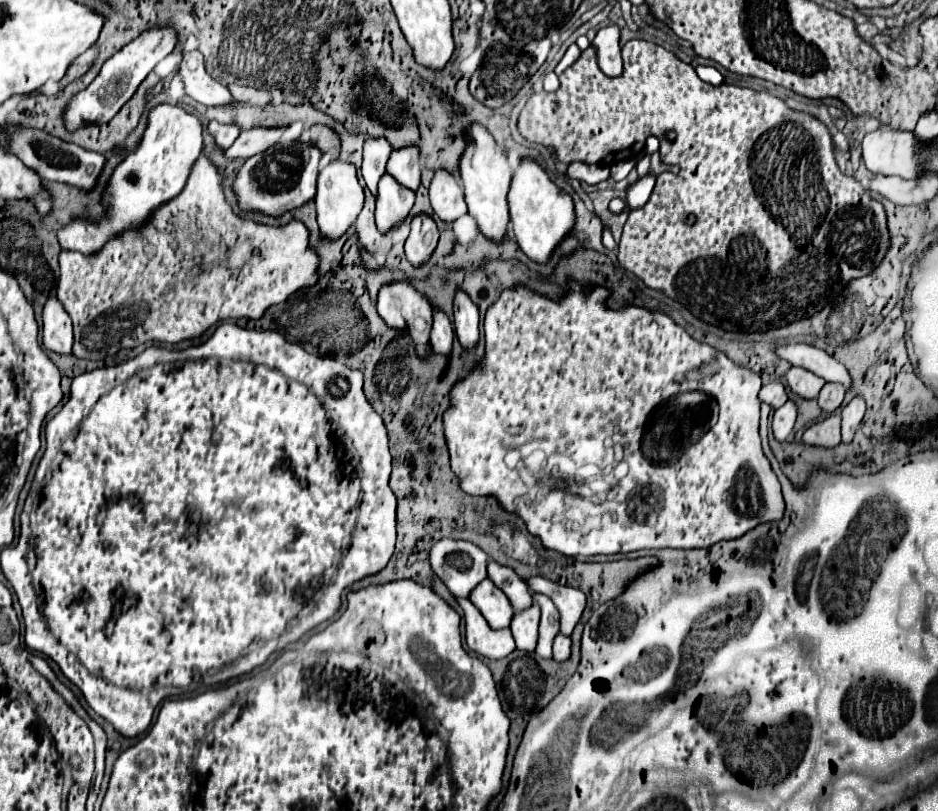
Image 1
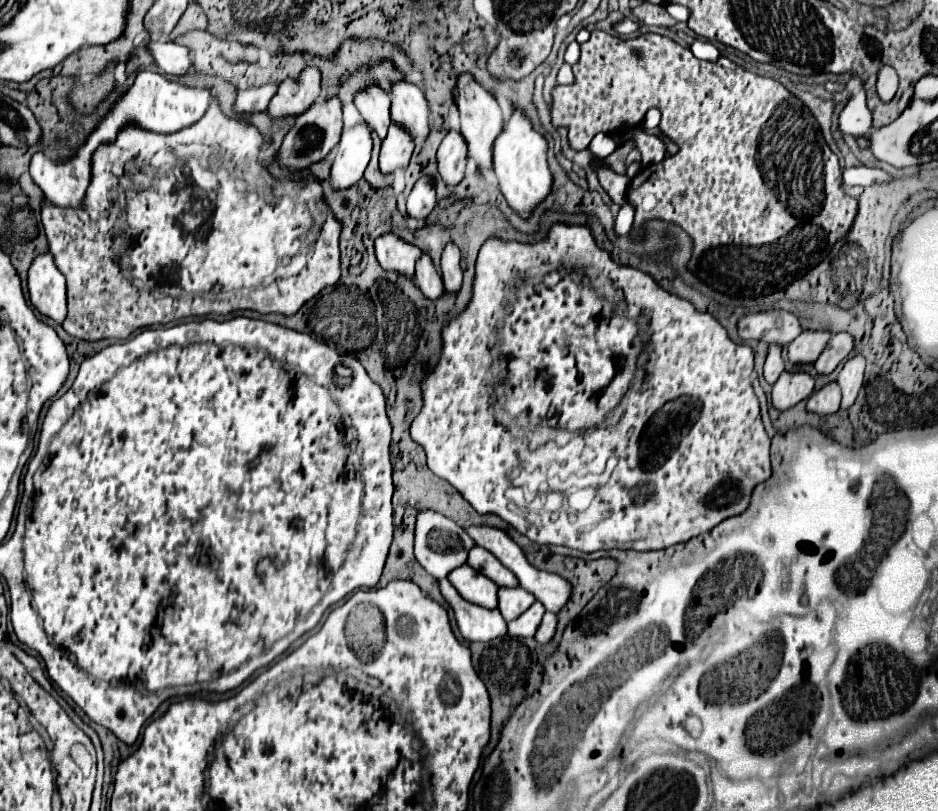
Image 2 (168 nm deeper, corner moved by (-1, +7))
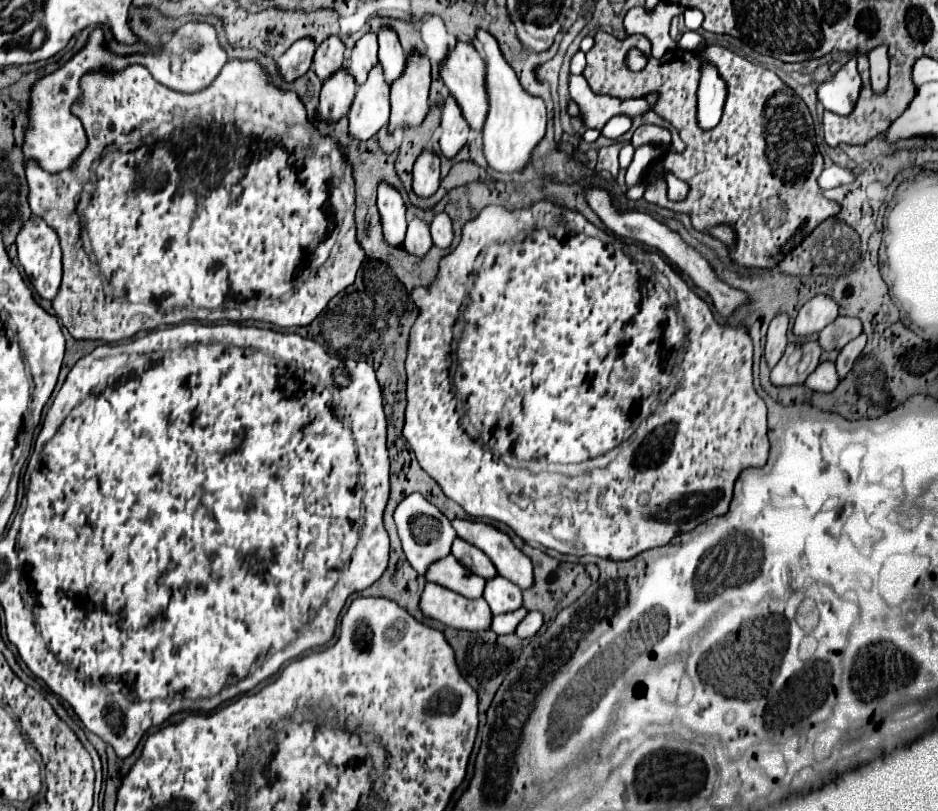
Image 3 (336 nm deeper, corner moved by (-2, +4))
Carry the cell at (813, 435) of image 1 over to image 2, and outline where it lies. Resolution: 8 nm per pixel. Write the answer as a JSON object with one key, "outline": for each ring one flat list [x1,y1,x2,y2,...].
{"outline":[[829,384,823,390,815,392,807,400,807,412,819,414,823,418,837,414,841,408,841,390,837,384]]}

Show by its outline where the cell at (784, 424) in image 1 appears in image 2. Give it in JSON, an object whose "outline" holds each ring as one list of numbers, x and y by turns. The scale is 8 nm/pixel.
{"outline":[[783,372,781,378,773,386,771,402,775,408,779,408,783,412,787,408,793,408,795,404,805,400,807,396,811,396,813,388,815,388,815,380,809,374,805,374,805,372,793,372,793,374]]}

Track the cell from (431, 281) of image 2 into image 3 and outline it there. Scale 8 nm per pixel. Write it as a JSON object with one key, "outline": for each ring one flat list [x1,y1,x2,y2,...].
{"outline":[[412,217,408,221,406,229,406,239,404,239,404,249,414,253,414,255,424,255,432,247,432,237,430,237,430,227,418,217]]}

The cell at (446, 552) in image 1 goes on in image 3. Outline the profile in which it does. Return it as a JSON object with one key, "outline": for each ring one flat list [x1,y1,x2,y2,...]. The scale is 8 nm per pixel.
{"outline":[[410,493,396,505,394,523,398,527,398,535,400,535,406,559,420,575,426,573,430,563,448,555,452,541,456,539,456,531,452,529,446,515,442,515,440,509,436,505,432,505,428,499,424,499,420,493]]}

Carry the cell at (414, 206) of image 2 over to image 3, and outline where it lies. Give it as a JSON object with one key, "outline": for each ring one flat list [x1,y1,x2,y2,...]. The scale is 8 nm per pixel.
{"outline":[[422,151,416,157,412,175,414,175,412,187,414,187,416,195,420,195,420,197,434,195,434,191,438,189,438,183,440,183,440,159,438,159,438,155,434,155,432,151]]}

